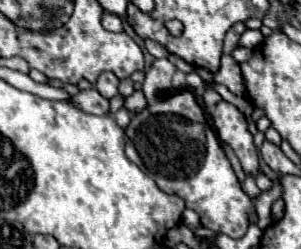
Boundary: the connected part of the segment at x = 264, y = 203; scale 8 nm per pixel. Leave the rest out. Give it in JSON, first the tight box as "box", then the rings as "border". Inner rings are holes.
{"box":[256,184,280,230],"border":[[[276,184],[276,188],[270,192],[264,192],[264,194],[260,194],[258,198],[256,198],[256,214],[258,214],[258,226],[262,228],[262,230],[266,230],[270,224],[272,224],[272,218],[270,218],[270,206],[272,206],[272,202],[274,202],[274,198],[280,198],[280,190],[278,190],[278,184]]]}

